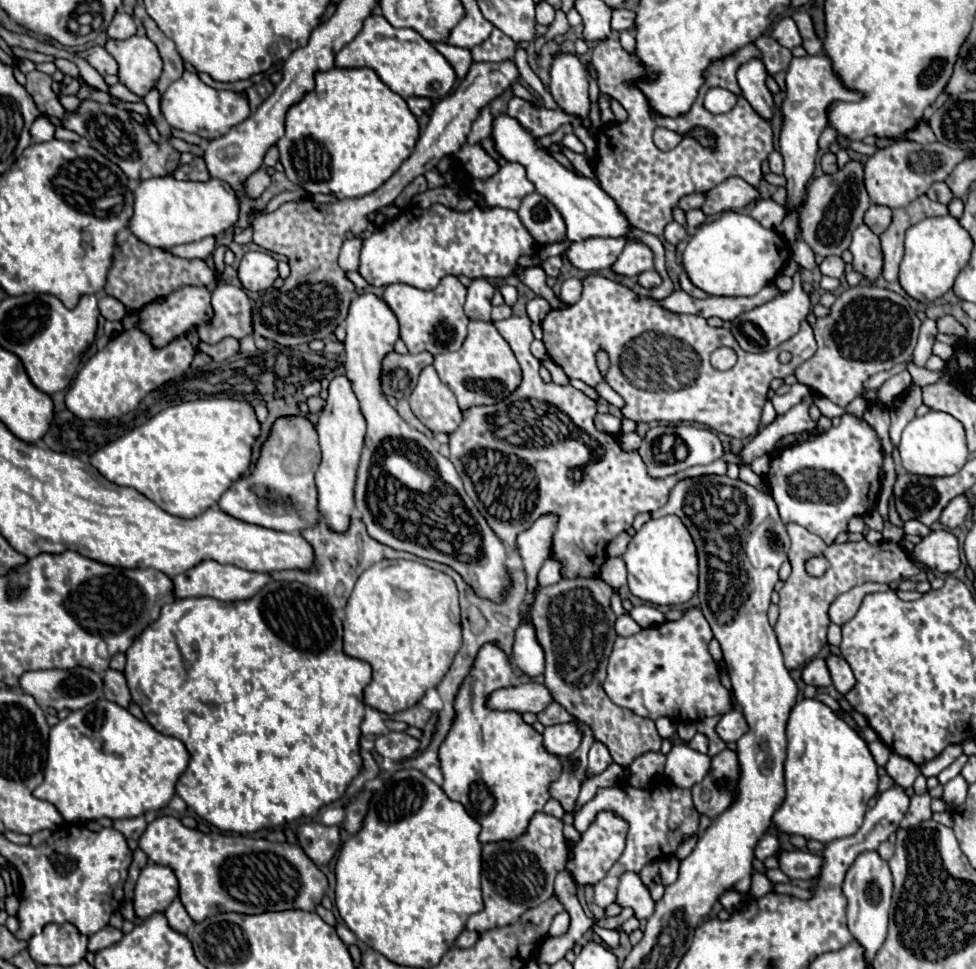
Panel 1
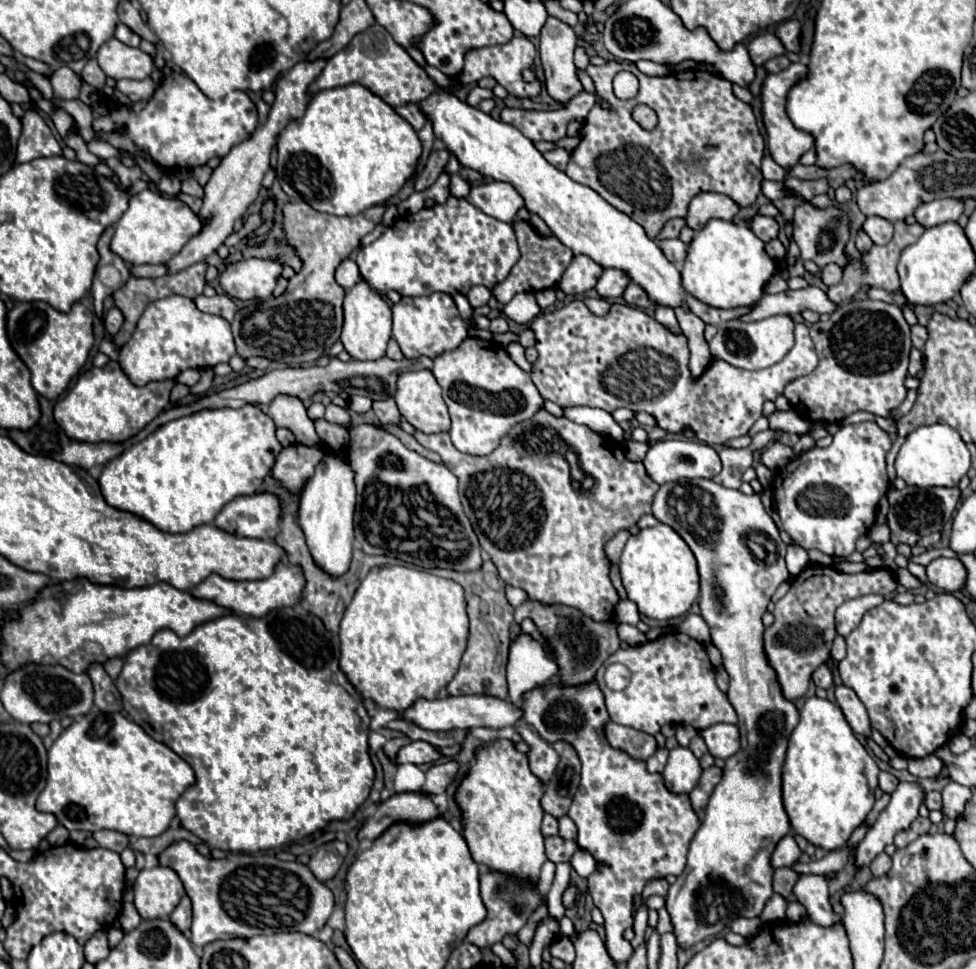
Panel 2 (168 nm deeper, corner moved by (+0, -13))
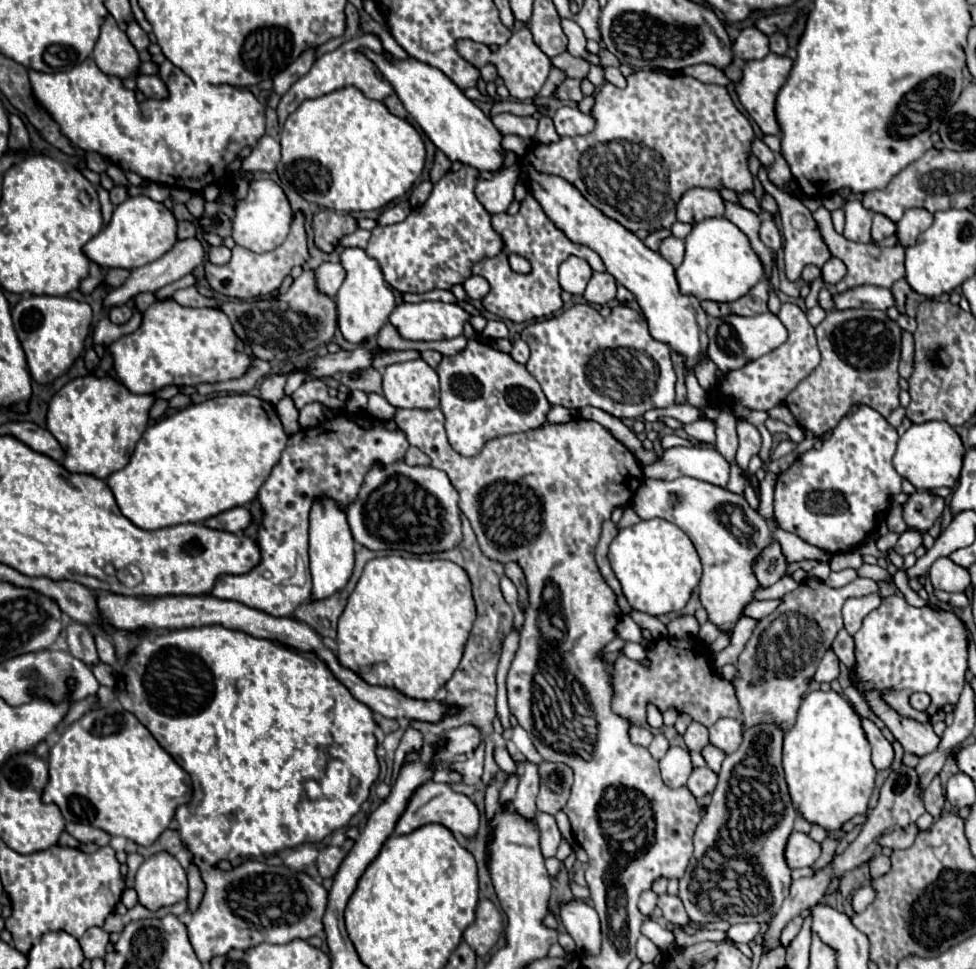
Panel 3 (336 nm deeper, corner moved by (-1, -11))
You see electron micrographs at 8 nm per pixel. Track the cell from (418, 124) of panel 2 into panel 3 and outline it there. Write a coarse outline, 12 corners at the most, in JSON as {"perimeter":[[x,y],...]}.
{"perimeter":[[389,95],[383,103],[393,115],[409,119],[401,99]]}

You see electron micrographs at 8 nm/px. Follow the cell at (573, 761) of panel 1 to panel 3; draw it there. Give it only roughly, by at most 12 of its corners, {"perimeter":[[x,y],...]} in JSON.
{"perimeter":[[541,761],[537,809],[555,815],[569,801],[573,769]]}

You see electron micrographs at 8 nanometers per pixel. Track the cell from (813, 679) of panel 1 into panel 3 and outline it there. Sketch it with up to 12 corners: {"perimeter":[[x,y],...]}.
{"perimeter":[[833,651],[821,659],[813,679],[831,683],[839,675],[839,659]]}

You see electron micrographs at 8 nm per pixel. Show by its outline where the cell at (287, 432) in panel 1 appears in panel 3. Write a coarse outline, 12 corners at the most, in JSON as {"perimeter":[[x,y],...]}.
{"perimeter":[[247,507],[207,519],[211,529],[239,533],[251,525],[253,517]]}

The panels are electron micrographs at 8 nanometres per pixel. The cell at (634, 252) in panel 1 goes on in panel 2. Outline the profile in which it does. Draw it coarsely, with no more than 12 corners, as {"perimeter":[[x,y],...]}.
{"perimeter":[[604,269],[594,289],[602,299],[616,299],[628,281],[620,269]]}

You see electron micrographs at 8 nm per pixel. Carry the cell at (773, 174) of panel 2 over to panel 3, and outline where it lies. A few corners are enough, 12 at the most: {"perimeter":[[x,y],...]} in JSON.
{"perimeter":[[755,139],[751,149],[765,169],[775,163],[775,155],[763,141]]}

